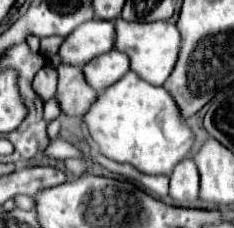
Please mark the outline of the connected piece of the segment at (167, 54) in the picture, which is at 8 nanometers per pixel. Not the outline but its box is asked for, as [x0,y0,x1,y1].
[114,17,180,85]

